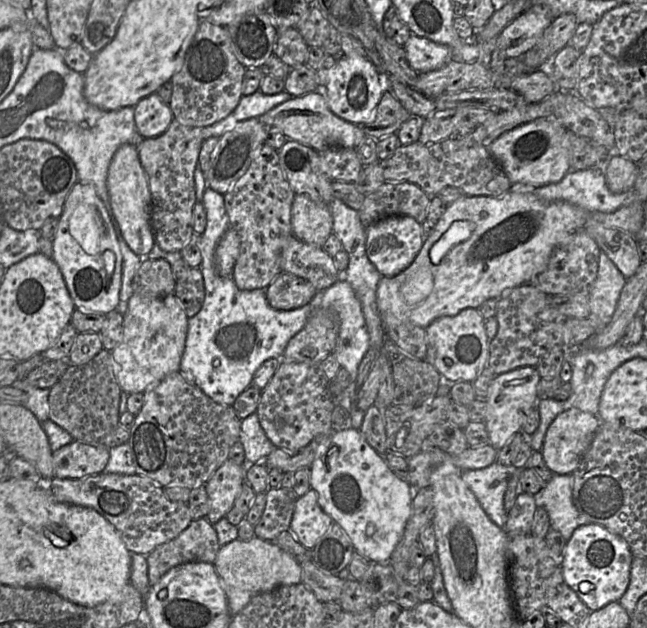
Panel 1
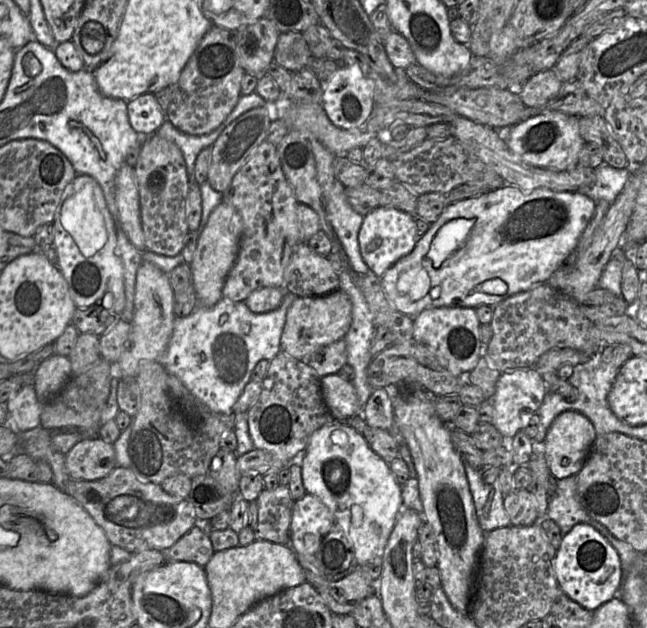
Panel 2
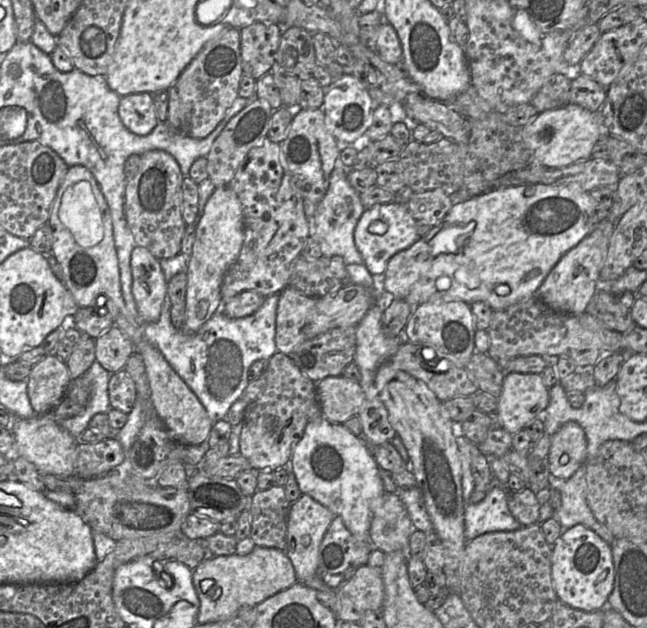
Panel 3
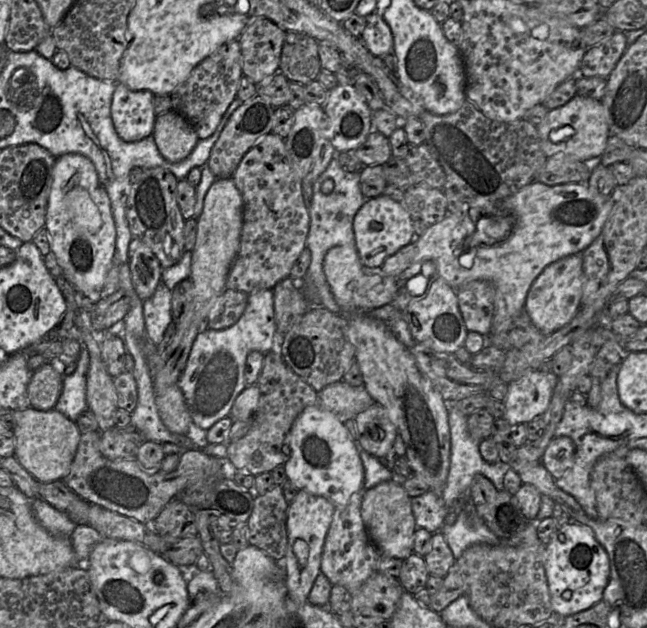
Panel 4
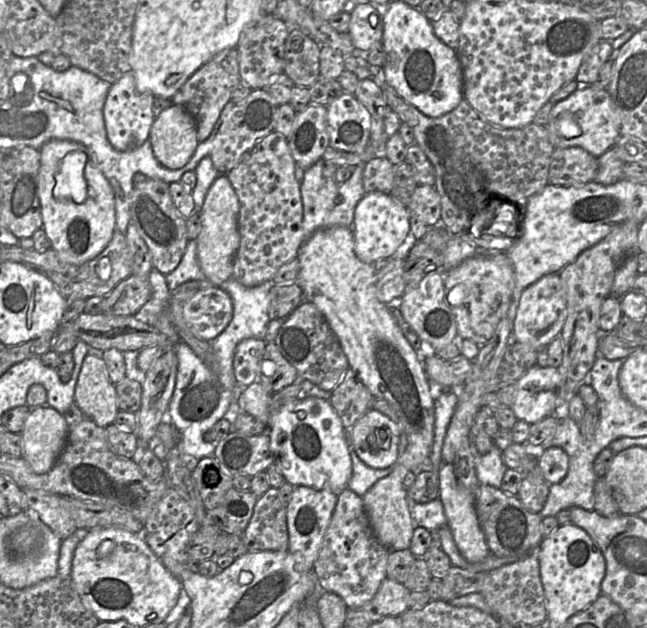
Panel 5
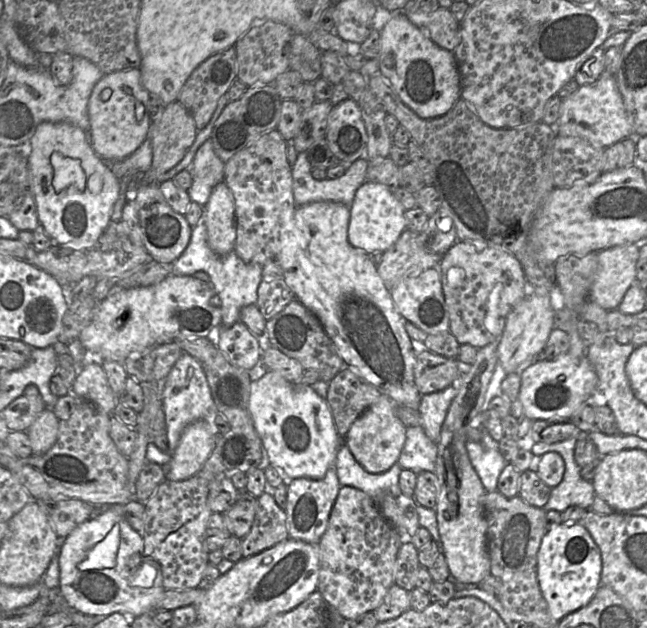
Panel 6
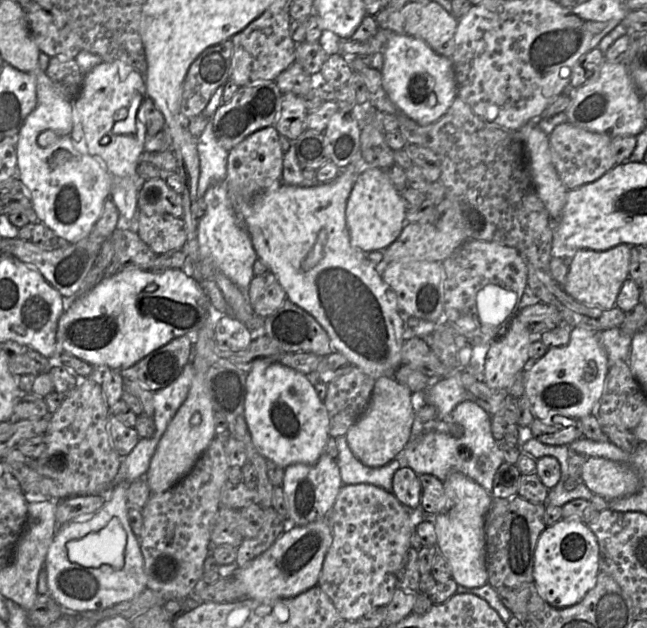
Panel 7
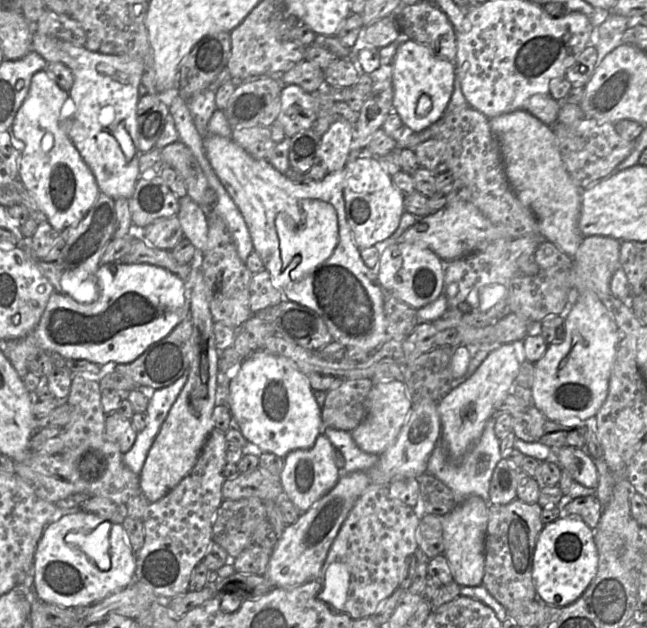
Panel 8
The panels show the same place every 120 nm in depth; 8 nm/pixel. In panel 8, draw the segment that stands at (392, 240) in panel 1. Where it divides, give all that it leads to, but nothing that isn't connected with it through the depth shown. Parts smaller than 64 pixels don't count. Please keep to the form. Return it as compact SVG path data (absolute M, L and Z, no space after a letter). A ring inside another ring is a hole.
M361 156L348 163L344 181L344 201L347 221L359 249L375 246L390 237L398 228L404 208L404 196L394 186L392 177L375 156Z

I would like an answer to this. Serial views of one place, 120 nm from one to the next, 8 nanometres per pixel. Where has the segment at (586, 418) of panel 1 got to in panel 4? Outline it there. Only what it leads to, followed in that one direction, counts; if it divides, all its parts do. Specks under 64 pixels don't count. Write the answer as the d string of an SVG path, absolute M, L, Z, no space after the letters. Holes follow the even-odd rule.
M567 436L553 438L542 456L542 464L554 480L561 479L573 464L574 442Z

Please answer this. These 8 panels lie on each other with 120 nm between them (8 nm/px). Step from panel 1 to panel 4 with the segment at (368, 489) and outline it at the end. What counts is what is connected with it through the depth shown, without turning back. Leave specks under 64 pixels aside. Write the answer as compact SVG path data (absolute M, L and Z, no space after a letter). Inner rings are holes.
M320 405L306 407L297 417L285 438L282 450L287 456L284 464L286 475L297 489L325 497L335 506L347 505L353 494L361 492L364 482L364 467L359 453L351 441L351 434L334 413Z

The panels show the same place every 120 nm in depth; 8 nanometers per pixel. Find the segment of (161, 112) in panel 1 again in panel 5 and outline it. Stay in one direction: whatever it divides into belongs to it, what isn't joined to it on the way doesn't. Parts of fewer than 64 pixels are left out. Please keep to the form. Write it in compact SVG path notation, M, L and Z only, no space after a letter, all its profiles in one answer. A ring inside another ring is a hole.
M126 73L111 84L104 107L103 116L107 139L118 151L131 151L149 140L152 124L155 120L153 102L155 96L150 93L139 93L133 73Z

